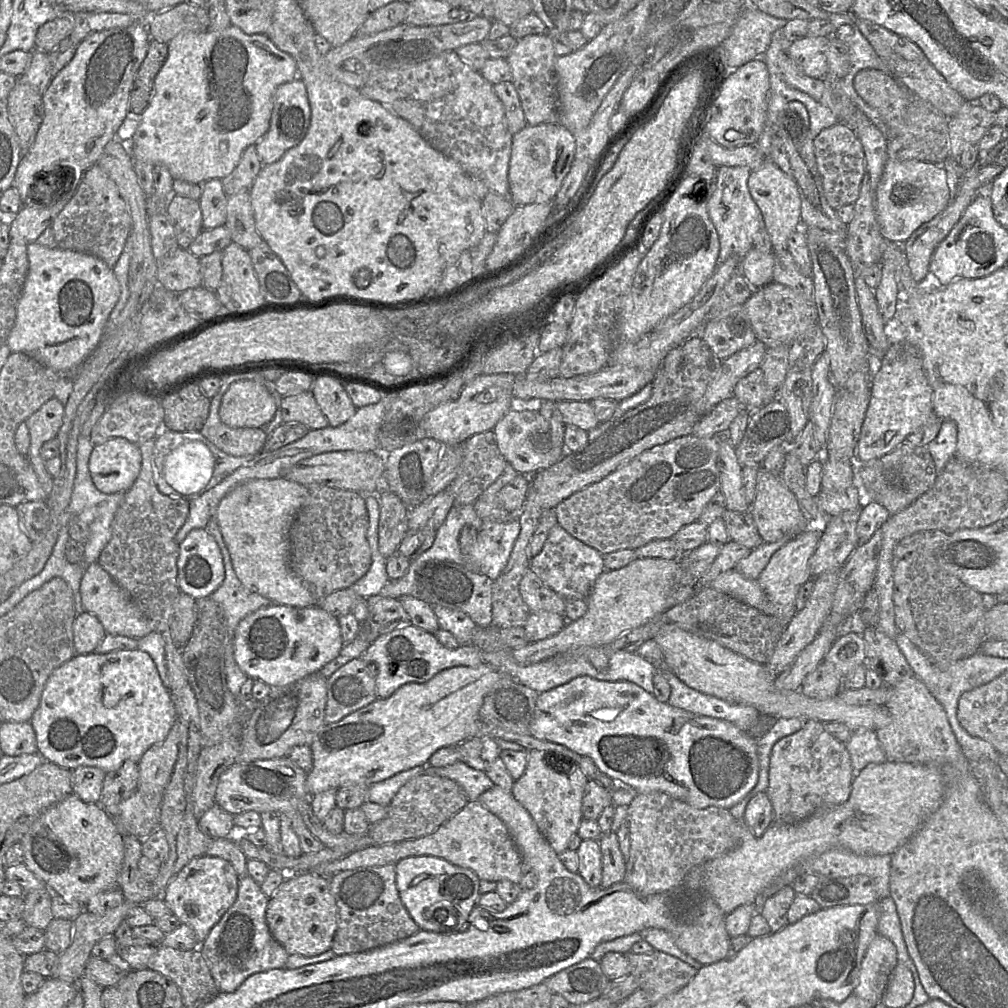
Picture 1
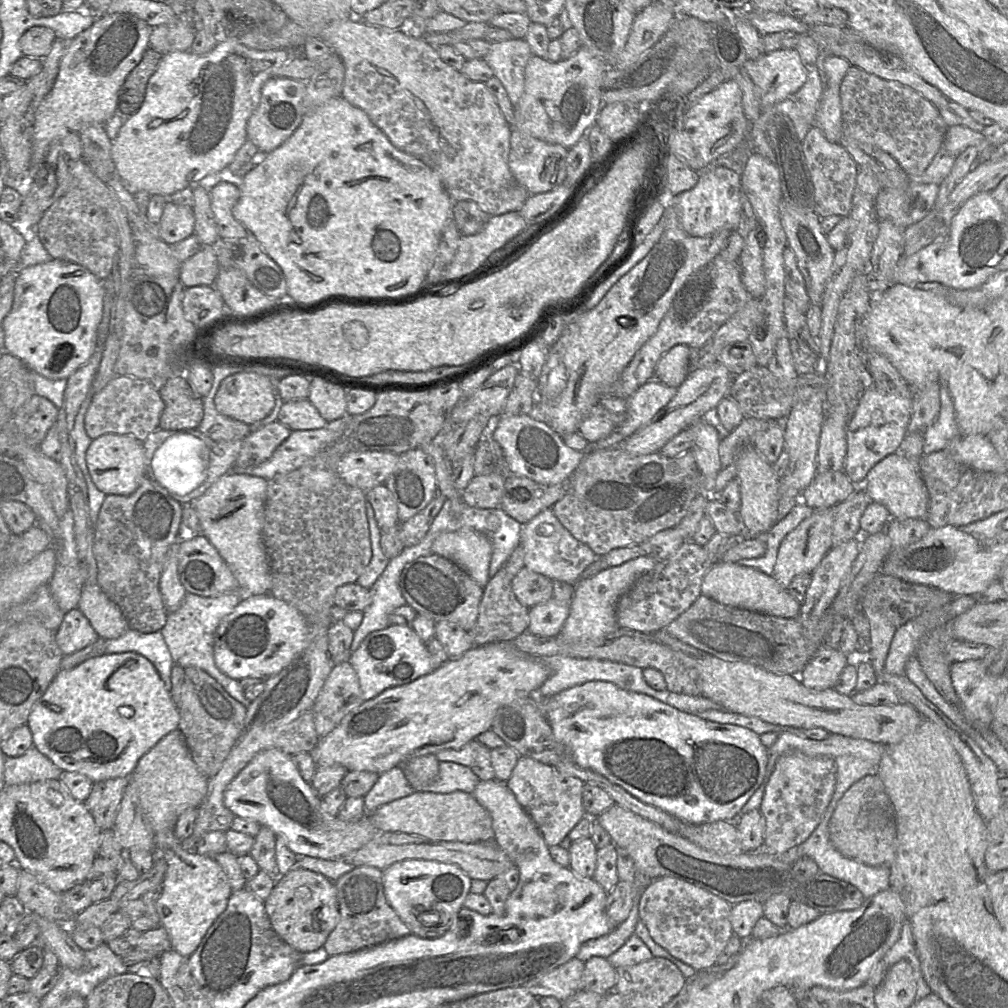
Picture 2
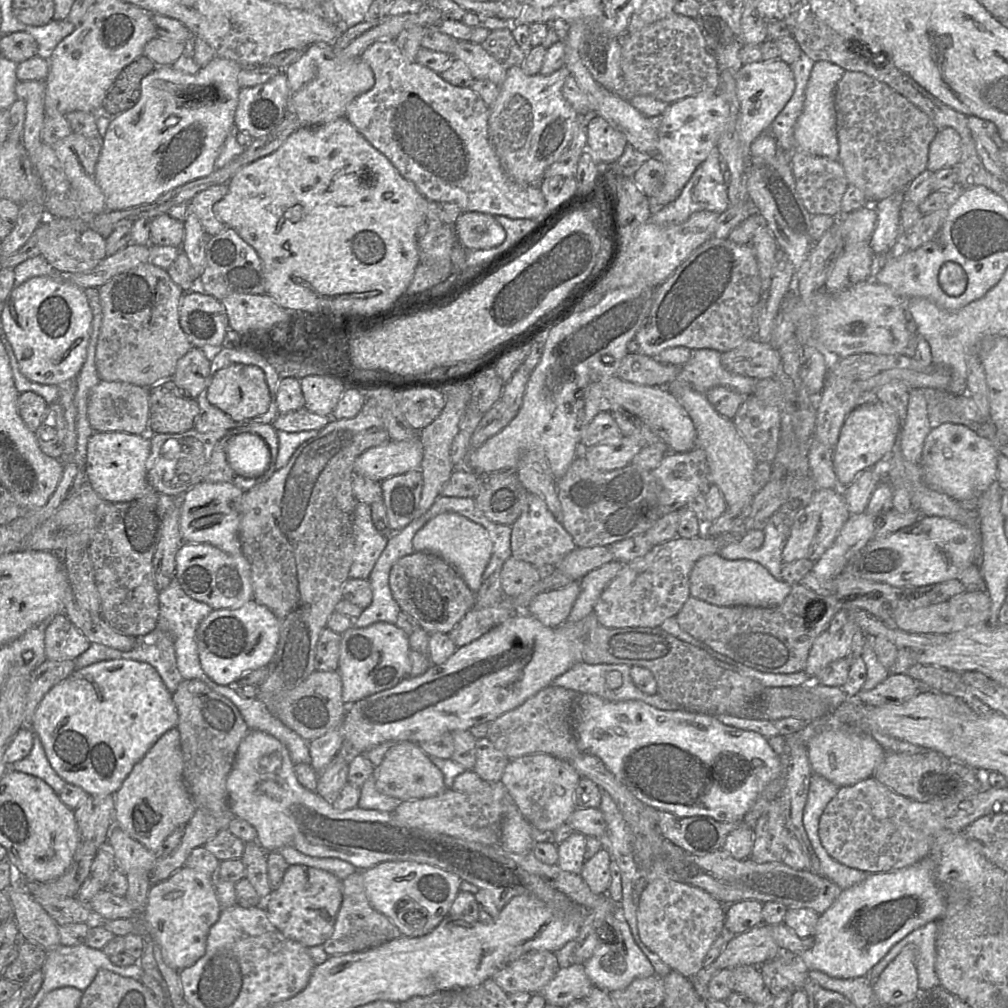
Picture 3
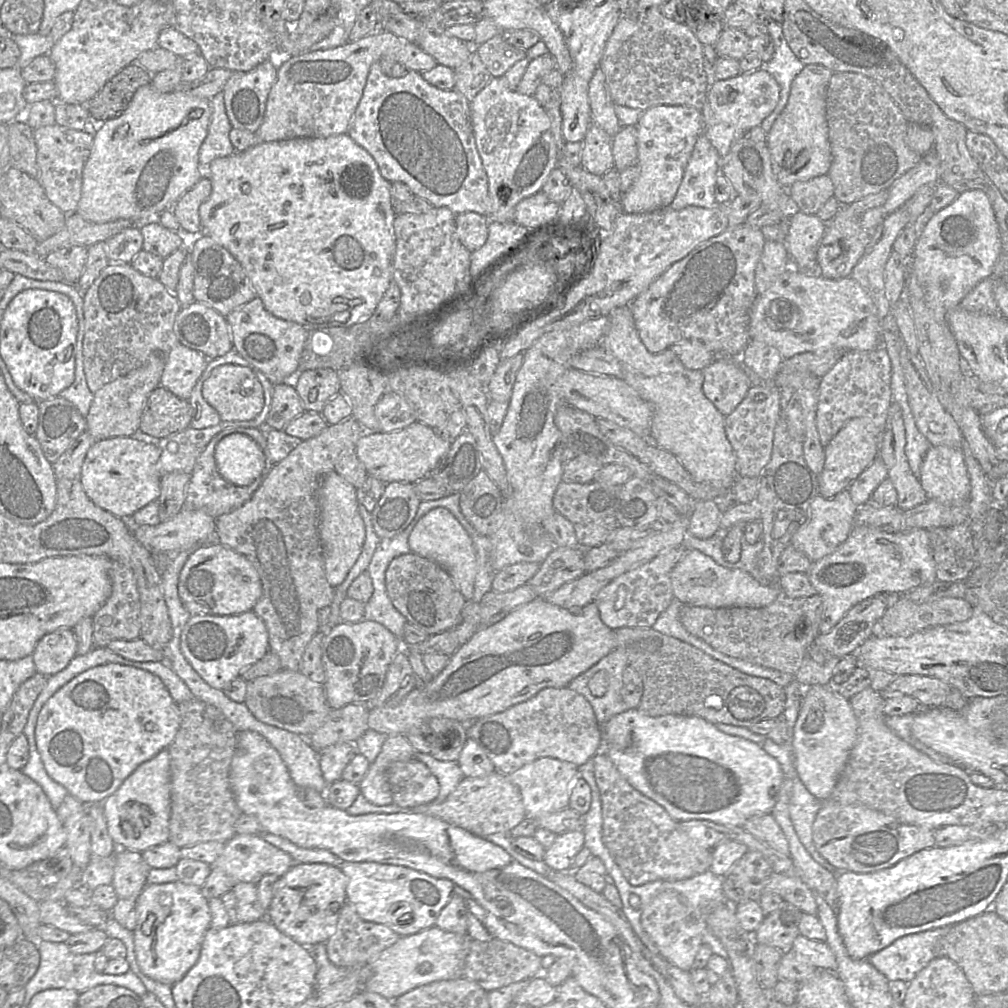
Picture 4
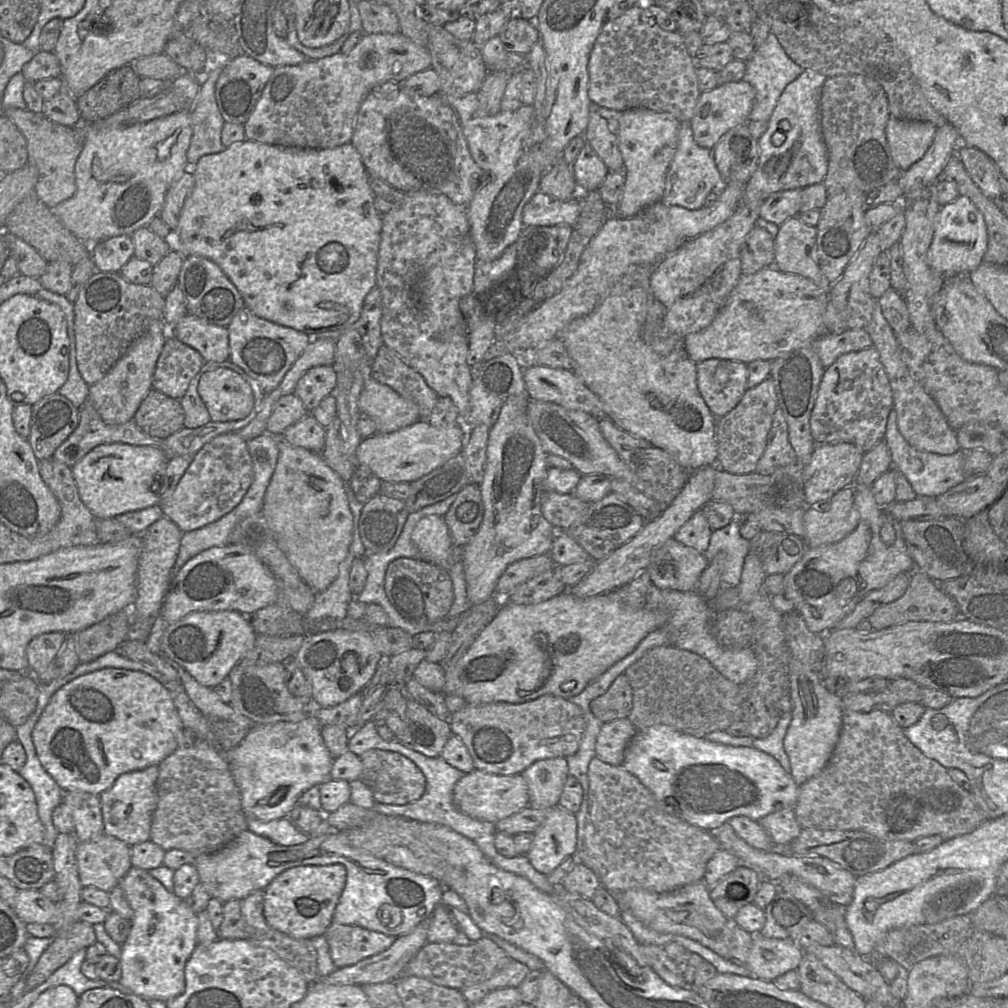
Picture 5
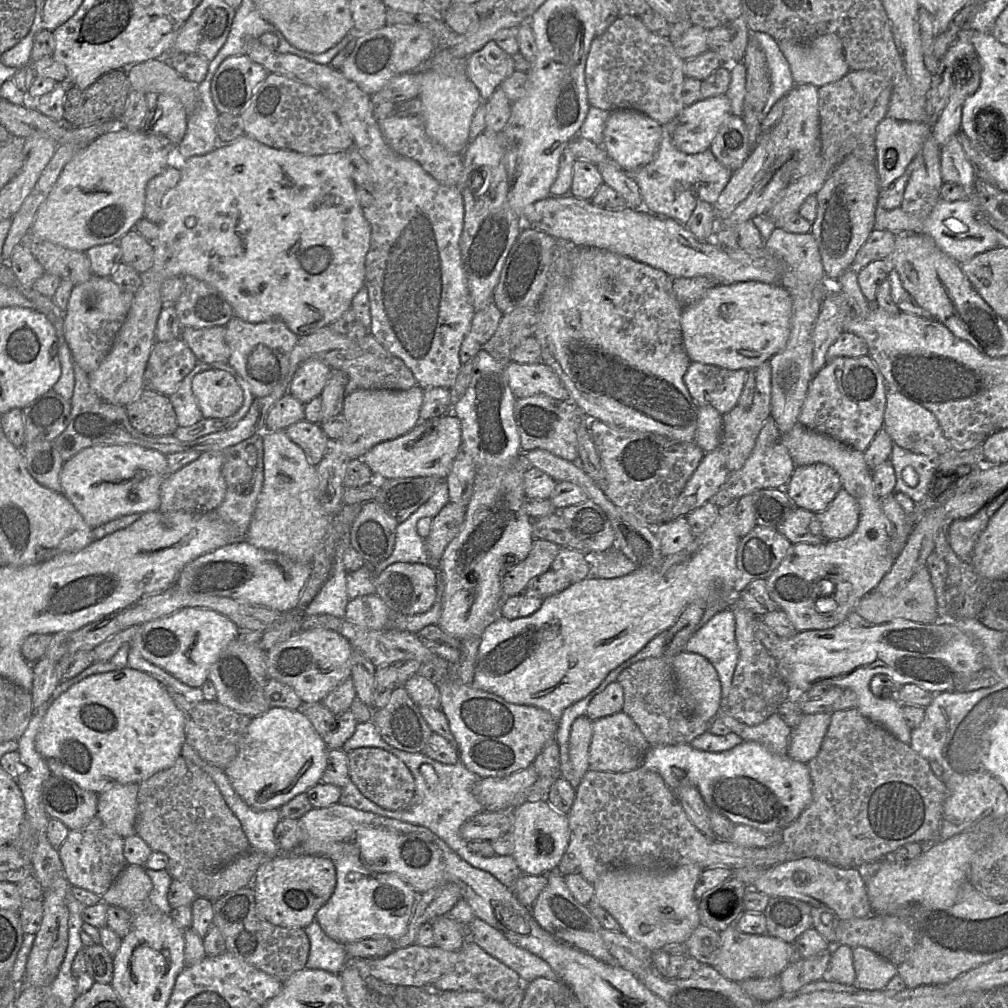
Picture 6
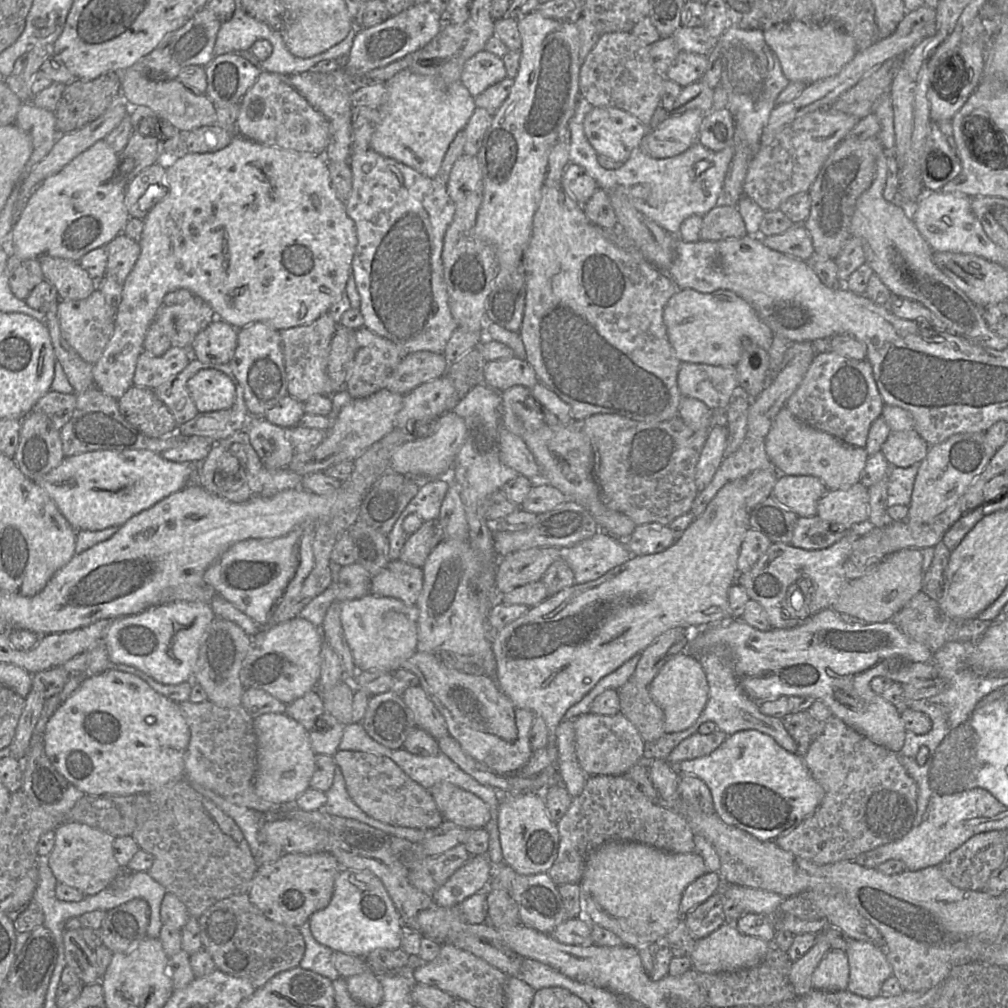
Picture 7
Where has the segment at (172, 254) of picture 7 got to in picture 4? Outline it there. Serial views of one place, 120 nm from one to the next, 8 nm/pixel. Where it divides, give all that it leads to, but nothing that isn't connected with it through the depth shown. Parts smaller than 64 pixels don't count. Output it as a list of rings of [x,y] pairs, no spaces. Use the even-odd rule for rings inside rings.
[[[347,133],[332,135],[325,138],[292,138],[282,141],[257,143],[247,148],[246,150],[235,151],[228,156],[212,160],[207,168],[207,175],[204,177],[209,178],[212,185],[212,191],[210,196],[199,206],[198,212],[202,226],[201,234],[209,235],[217,243],[226,248],[232,254],[232,256],[240,263],[246,275],[248,276],[252,287],[257,294],[257,297],[261,299],[265,309],[268,312],[278,318],[299,323],[308,330],[335,326],[351,326],[353,324],[366,321],[373,315],[383,294],[389,287],[390,283],[393,281],[393,257],[396,245],[393,223],[396,217],[396,213],[393,209],[393,200],[390,191],[391,183],[382,176],[374,158],[363,147],[358,145]],[[153,353],[145,364],[105,384],[93,393],[86,416],[86,431],[96,440],[139,434],[141,414],[149,394],[160,385],[166,355]]]

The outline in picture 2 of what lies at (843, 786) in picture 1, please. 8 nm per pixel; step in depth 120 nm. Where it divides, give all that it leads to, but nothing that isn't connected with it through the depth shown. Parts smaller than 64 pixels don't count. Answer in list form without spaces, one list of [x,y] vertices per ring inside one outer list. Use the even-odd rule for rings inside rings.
[[[800,752],[780,756],[759,808],[765,821],[765,838],[760,850],[782,856],[804,842],[825,814],[835,790],[836,776],[834,759],[810,757]]]

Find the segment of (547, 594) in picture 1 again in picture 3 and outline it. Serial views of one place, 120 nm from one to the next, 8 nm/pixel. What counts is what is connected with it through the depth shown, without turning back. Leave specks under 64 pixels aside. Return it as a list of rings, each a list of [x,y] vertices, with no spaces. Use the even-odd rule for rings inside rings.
[[[513,556],[505,560],[501,566],[500,580],[506,597],[515,597],[524,593],[540,579],[537,567]]]

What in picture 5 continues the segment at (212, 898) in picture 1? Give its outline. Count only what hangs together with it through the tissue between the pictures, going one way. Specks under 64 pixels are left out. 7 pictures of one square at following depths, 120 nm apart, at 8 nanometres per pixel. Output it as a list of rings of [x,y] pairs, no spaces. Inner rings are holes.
[[[151,765],[120,775],[112,786],[100,794],[104,833],[114,836],[128,845],[150,840],[150,827],[157,807],[156,781],[158,765]],[[132,866],[118,886],[133,910],[130,933],[121,945],[119,957],[122,974],[119,983],[132,993],[148,1000],[167,1001],[181,995],[185,990],[184,968],[195,950],[197,942],[198,915],[174,892],[169,892],[164,885],[152,877],[147,870]]]

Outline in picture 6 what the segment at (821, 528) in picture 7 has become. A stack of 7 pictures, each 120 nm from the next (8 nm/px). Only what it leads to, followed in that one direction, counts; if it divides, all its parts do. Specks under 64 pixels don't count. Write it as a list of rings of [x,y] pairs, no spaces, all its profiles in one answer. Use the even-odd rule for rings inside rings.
[[[795,507],[775,529],[792,544],[818,545],[826,542],[823,536],[814,535],[811,532],[812,520],[818,521],[814,513]]]

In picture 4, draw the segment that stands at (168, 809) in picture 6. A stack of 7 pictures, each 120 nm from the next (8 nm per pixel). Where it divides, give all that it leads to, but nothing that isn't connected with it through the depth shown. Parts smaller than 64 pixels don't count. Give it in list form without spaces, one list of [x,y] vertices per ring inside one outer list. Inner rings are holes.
[[[197,698],[177,703],[180,728],[170,744],[170,796],[169,841],[179,848],[201,842],[227,842],[236,835],[236,821],[242,814],[231,788],[229,774],[238,734],[233,724],[220,709]]]

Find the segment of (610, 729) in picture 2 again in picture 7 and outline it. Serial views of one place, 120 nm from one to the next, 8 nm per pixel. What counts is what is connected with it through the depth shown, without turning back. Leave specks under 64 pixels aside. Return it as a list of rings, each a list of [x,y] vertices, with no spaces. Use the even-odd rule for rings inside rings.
[[[744,730],[728,735],[726,740],[708,755],[678,763],[676,771],[695,775],[710,791],[716,814],[728,825],[745,831],[761,841],[774,841],[811,816],[824,798],[824,789],[811,776],[802,756],[780,747],[769,735],[757,730]]]

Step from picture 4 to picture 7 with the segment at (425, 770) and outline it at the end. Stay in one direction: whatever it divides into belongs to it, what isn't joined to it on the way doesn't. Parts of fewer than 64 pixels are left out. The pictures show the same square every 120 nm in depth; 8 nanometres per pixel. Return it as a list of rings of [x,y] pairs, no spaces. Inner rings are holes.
[[[342,750],[333,756],[352,801],[368,816],[381,822],[417,829],[437,828],[444,821],[428,790],[413,781],[390,758],[378,754]]]

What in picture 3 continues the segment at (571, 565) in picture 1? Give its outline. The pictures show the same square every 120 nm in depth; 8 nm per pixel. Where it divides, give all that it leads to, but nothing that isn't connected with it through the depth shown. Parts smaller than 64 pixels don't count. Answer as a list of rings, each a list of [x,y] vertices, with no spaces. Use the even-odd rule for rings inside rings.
[[[530,493],[526,508],[511,525],[512,556],[532,565],[557,565],[575,548],[577,546],[563,524],[549,511],[543,500]]]

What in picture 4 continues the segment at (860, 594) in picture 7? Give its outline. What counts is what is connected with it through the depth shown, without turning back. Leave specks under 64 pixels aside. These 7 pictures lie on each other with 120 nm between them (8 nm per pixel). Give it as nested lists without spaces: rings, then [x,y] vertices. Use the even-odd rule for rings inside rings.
[[[902,597],[887,607],[879,623],[887,636],[910,636],[922,630],[968,620],[975,608],[961,598],[915,603]]]

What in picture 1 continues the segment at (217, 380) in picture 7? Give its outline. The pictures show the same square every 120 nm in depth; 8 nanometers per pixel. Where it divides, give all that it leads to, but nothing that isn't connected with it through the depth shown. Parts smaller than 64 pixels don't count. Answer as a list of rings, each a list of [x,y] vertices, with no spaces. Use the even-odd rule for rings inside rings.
[[[240,380],[223,395],[219,416],[232,428],[260,428],[272,420],[275,411],[275,401],[261,383]]]

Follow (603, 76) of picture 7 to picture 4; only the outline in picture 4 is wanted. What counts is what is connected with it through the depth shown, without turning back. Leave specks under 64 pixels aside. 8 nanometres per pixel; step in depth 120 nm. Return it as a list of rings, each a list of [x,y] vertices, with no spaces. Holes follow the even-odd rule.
[[[657,6],[645,10],[631,7],[621,17],[606,42],[599,68],[606,77],[615,105],[642,111],[658,105],[683,105],[702,111],[707,100],[709,85],[704,69],[703,44],[686,23],[677,23],[666,18]]]

